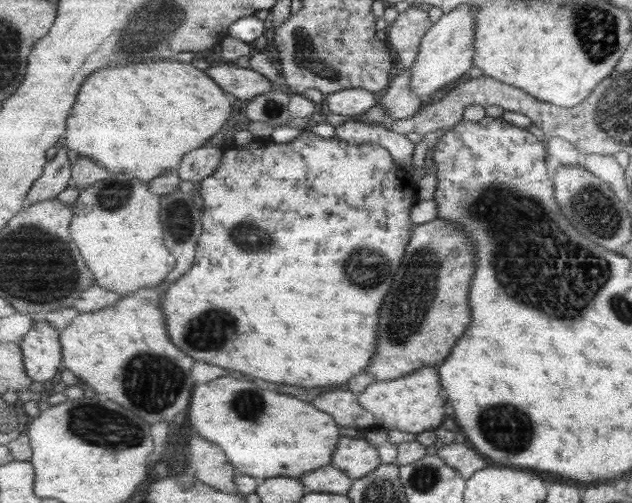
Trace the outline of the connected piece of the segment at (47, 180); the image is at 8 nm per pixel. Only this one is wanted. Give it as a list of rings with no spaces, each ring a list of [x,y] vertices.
[[[62,144],[58,148],[56,157],[46,164],[42,177],[34,182],[29,191],[29,197],[23,207],[24,210],[33,203],[56,199],[62,191],[69,188],[73,179],[73,164],[68,159],[68,150],[69,148]]]

